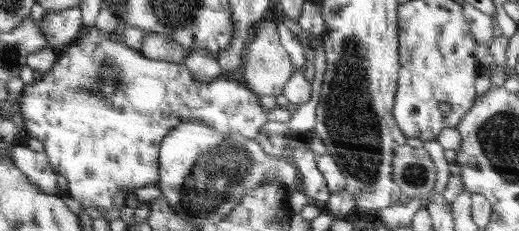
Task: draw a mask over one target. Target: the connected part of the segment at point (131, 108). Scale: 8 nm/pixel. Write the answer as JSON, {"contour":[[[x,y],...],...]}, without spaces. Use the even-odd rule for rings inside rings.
{"contour":[[[95,26],[87,27],[87,34],[84,38],[76,40],[74,43],[67,45],[57,53],[57,62],[53,64],[51,70],[42,73],[41,80],[35,80],[31,84],[25,84],[21,96],[18,98],[19,112],[24,118],[27,137],[37,138],[44,144],[44,154],[49,157],[49,165],[59,176],[64,176],[68,182],[68,192],[70,196],[77,200],[81,208],[87,209],[93,213],[97,213],[101,208],[118,208],[124,207],[125,203],[125,187],[129,190],[137,190],[145,185],[153,185],[158,179],[158,154],[161,141],[167,136],[176,126],[179,126],[186,120],[192,118],[200,118],[207,126],[212,126],[215,130],[221,133],[237,133],[244,138],[255,138],[261,130],[261,126],[266,122],[287,122],[291,117],[293,110],[290,107],[275,107],[273,109],[264,109],[261,105],[259,95],[253,94],[248,90],[247,86],[240,81],[238,77],[223,77],[213,80],[213,82],[197,82],[193,80],[191,71],[187,70],[183,63],[171,64],[171,62],[159,62],[145,58],[140,50],[129,48],[122,42],[121,34],[103,34],[101,30],[97,30]]]}

